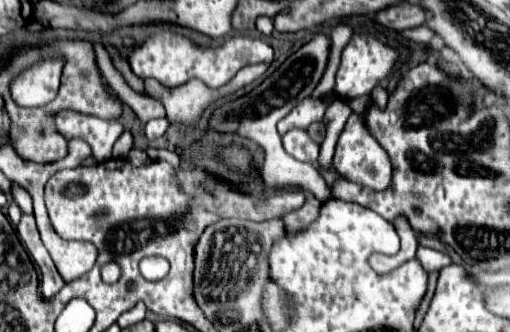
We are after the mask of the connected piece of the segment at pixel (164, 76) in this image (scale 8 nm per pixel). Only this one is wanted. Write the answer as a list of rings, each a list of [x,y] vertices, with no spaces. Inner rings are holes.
[[[161,30],[149,38],[137,48],[129,52],[129,64],[133,72],[139,78],[155,78],[165,88],[177,88],[187,84],[193,78],[199,78],[209,88],[219,88],[227,84],[243,66],[247,64],[259,64],[259,62],[271,62],[273,60],[273,48],[261,40],[251,36],[233,36],[225,40],[221,46],[215,48],[203,48],[191,42],[189,38],[173,32],[173,30]]]

